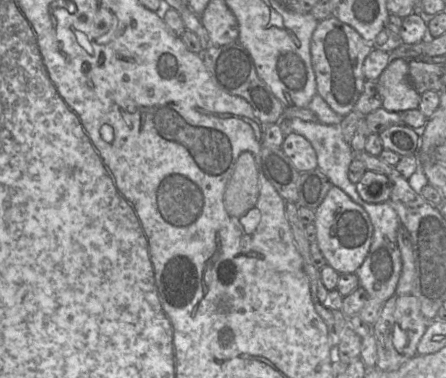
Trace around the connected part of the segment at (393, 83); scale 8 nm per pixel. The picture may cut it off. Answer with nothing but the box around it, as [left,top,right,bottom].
[377,58,421,112]

